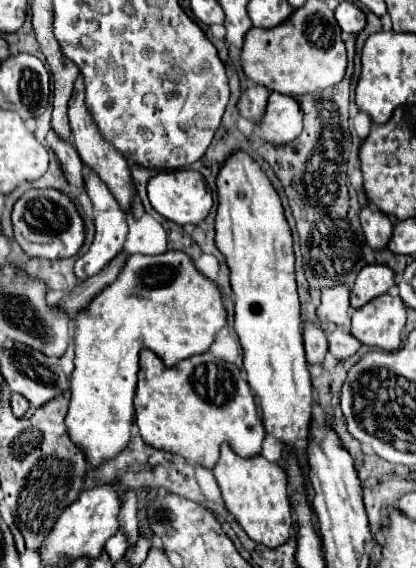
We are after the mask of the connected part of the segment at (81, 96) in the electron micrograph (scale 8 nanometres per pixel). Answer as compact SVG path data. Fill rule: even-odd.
M79 74L79 78L75 80L75 88L73 88L73 96L69 100L69 126L71 126L71 134L73 134L73 146L77 148L81 160L85 166L89 166L91 170L95 170L101 180L109 186L109 190L113 192L113 196L117 198L117 202L129 212L129 206L131 206L131 200L133 200L133 186L131 186L131 172L129 172L129 166L127 166L127 160L123 158L123 154L109 142L103 138L101 130L97 128L95 120L91 118L87 106L85 106L85 84L83 84L83 78Z

